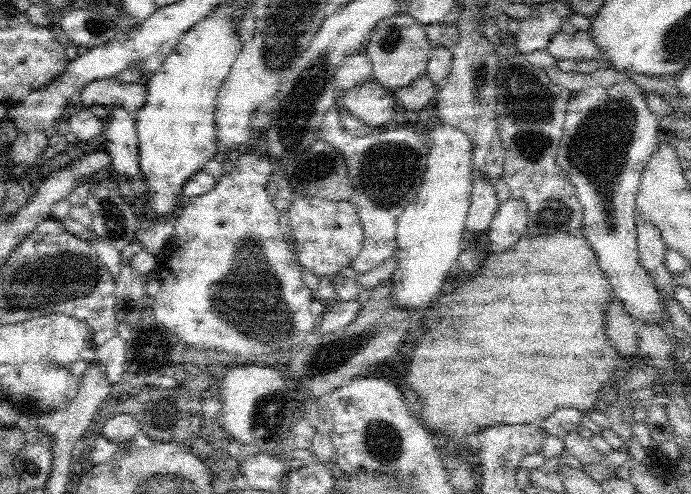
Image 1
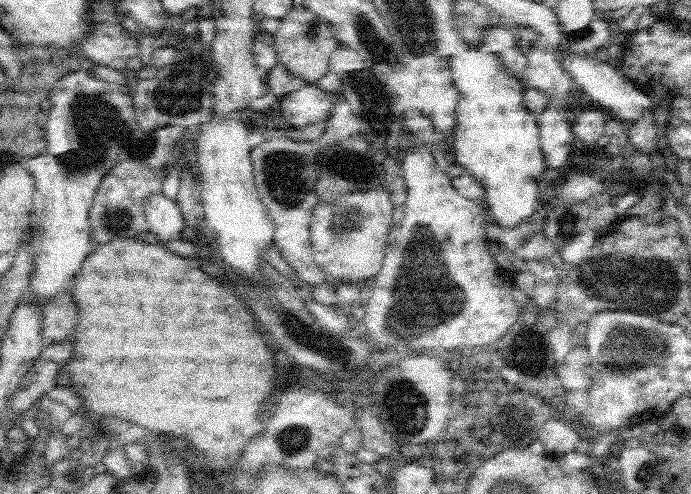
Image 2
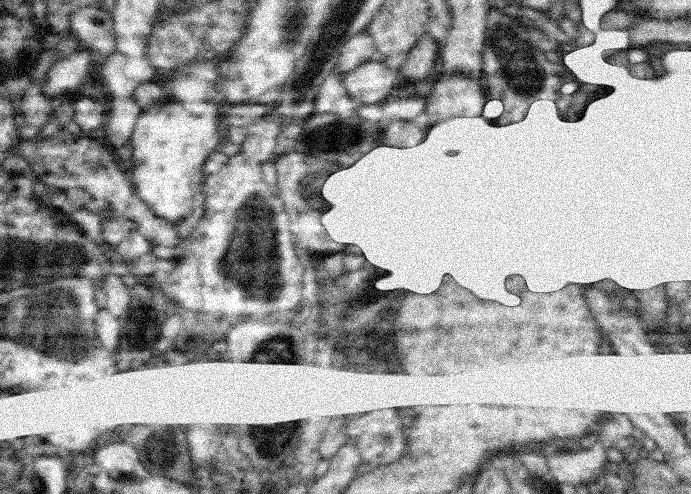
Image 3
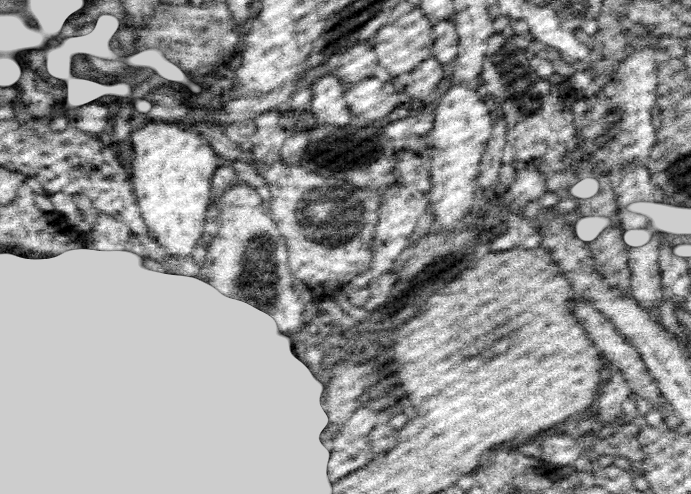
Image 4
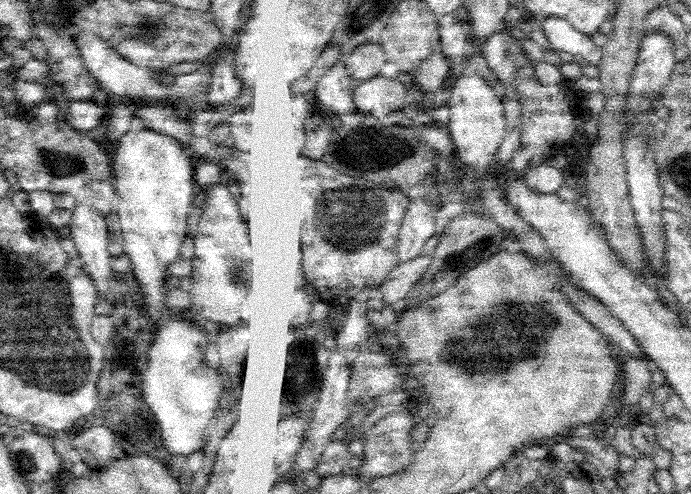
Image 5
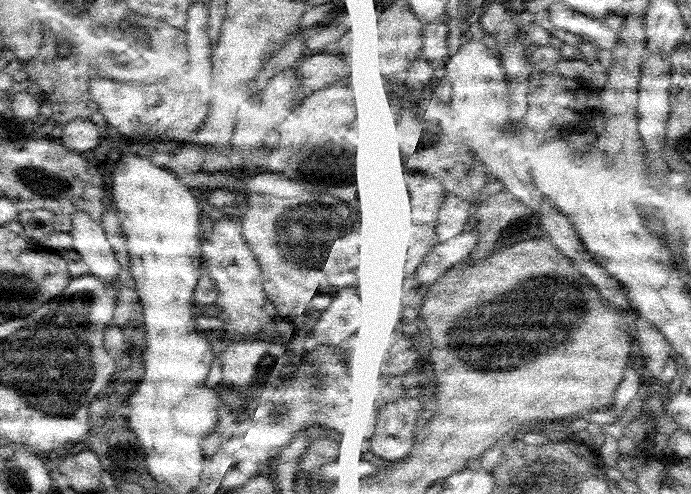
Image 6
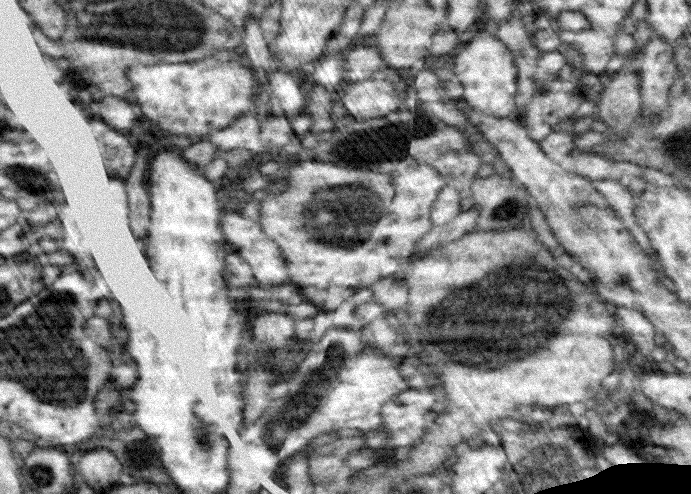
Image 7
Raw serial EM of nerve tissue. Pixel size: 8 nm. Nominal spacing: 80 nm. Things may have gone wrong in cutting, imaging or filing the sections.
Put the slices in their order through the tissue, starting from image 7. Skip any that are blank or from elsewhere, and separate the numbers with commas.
7, 6, 5, 4, 3, 2, 1

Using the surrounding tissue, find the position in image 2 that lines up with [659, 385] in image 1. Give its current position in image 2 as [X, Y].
[17, 389]

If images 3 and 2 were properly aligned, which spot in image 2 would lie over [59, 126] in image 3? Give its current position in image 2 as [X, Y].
[617, 135]

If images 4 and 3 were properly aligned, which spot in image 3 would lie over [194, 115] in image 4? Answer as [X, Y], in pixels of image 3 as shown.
[193, 108]

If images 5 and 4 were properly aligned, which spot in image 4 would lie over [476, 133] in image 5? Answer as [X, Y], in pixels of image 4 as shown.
[464, 132]

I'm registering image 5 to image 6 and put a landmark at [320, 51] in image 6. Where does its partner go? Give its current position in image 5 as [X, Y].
[365, 39]

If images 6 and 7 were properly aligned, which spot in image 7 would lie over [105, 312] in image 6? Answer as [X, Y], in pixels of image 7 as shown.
[88, 313]

